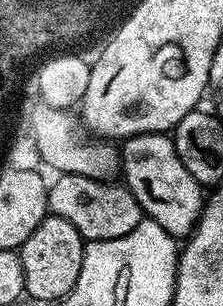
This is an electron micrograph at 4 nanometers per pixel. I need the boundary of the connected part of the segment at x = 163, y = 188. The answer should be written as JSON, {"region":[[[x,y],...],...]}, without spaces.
{"region":[[[168,133],[134,135],[123,142],[120,163],[123,184],[138,199],[145,218],[156,221],[171,237],[191,237],[204,209],[206,193],[194,175],[186,171],[182,159],[178,159],[175,140]]]}

